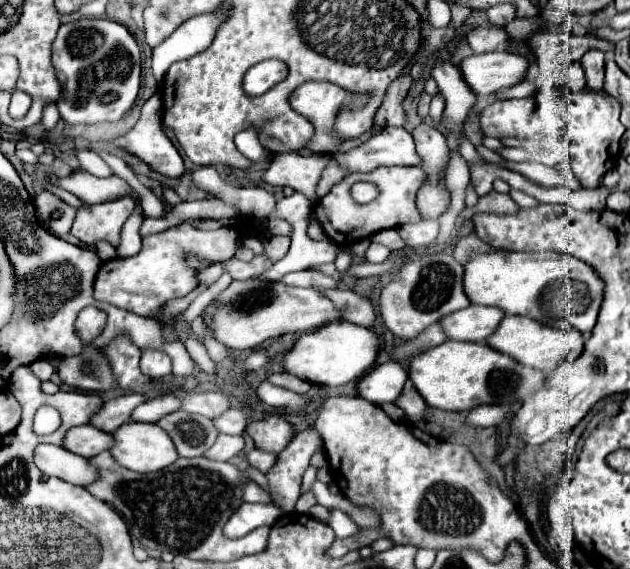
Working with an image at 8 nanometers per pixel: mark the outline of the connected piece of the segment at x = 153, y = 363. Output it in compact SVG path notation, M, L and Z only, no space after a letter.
M142 351L140 371L150 379L164 379L172 373L172 361L162 351Z

